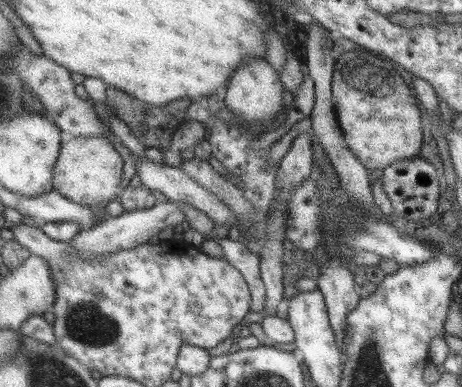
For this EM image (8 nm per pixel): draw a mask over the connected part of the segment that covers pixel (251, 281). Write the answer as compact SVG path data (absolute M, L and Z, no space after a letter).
M220 241L220 247L227 260L243 276L250 293L250 311L263 315L265 307L265 288L260 278L259 256L250 252L241 243Z

